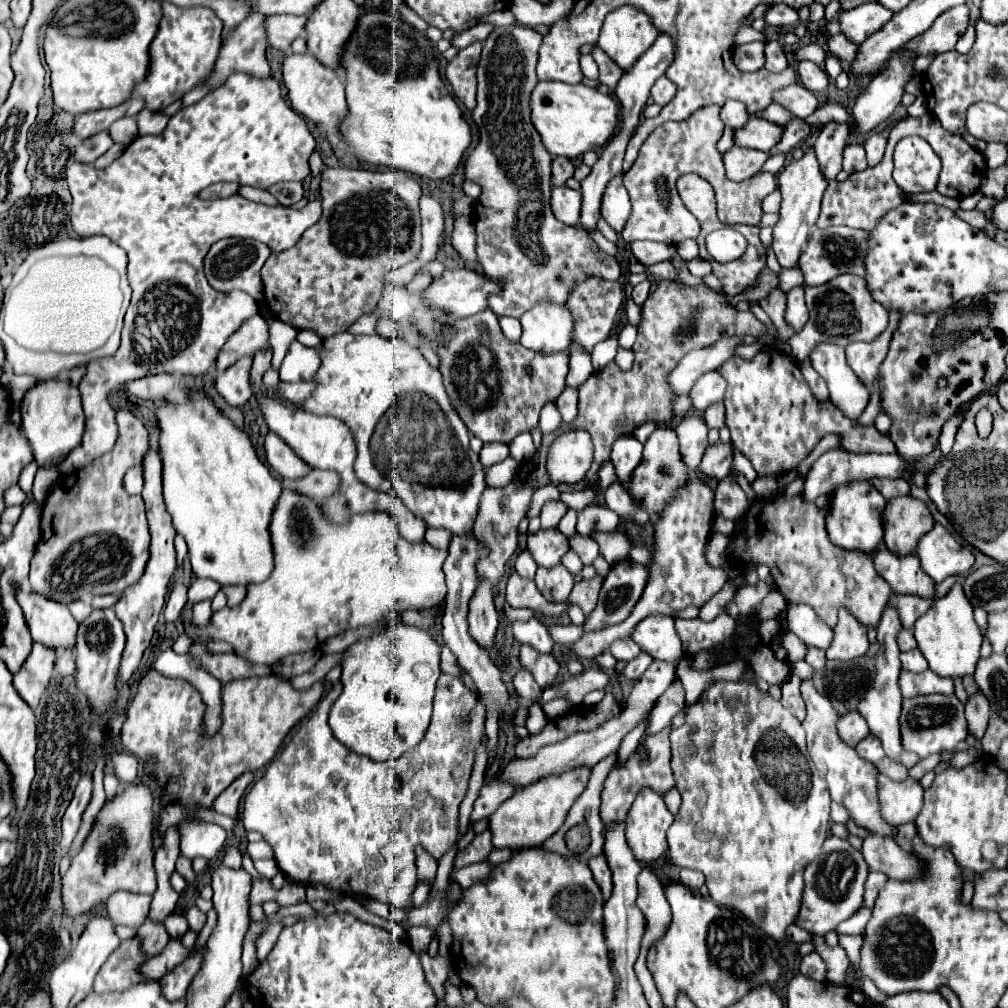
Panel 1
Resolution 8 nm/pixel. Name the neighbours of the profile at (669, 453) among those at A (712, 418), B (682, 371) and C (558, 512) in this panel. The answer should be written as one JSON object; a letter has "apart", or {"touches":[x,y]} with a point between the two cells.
{"A":"apart","B":"apart","C":"apart"}

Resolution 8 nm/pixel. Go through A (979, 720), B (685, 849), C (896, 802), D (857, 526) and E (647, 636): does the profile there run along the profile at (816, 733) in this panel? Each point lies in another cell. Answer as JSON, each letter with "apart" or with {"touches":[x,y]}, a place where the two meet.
{"A":"apart","B":{"touches":[814,762]},"C":{"touches":[880,804]},"D":"apart","E":"apart"}

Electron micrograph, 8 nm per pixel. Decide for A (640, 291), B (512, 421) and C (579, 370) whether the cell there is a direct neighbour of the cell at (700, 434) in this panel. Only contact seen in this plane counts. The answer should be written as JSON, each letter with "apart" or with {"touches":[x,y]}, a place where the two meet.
{"A":"apart","B":"apart","C":"apart"}

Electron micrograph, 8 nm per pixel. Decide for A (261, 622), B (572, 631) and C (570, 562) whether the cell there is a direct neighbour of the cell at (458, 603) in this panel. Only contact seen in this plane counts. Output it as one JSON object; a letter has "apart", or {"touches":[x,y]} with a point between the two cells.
{"A":{"touches":[444,579]},"B":"apart","C":"apart"}

